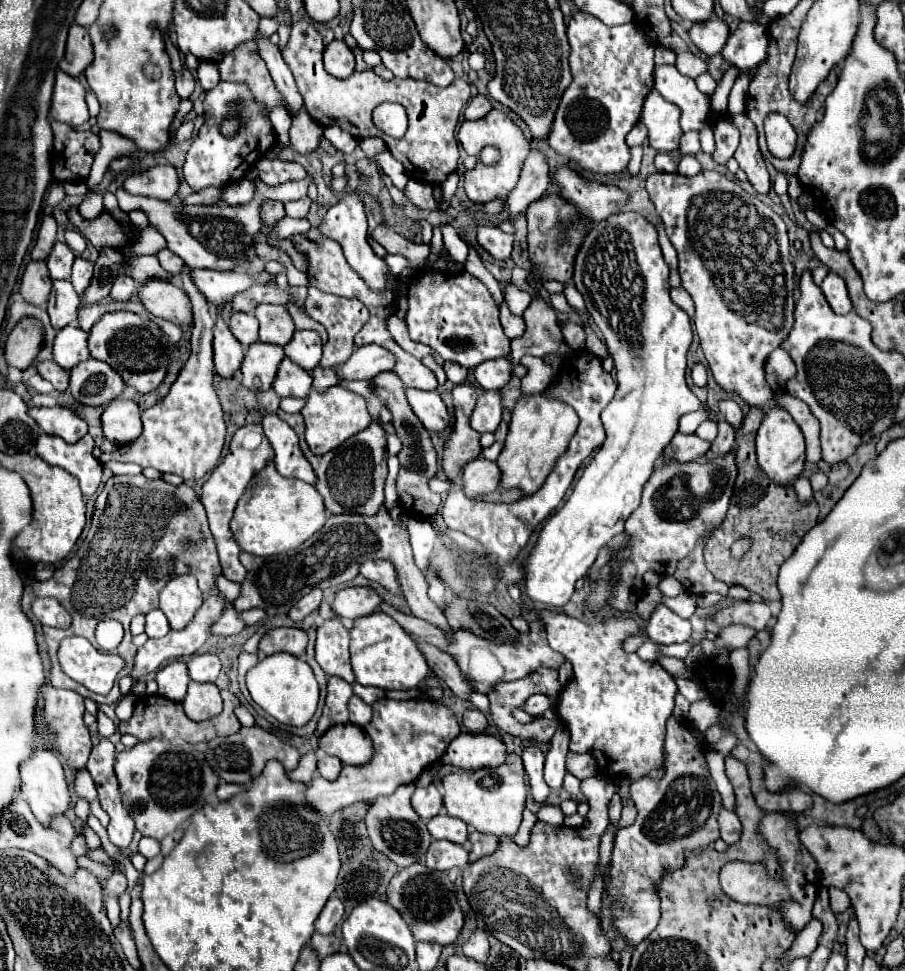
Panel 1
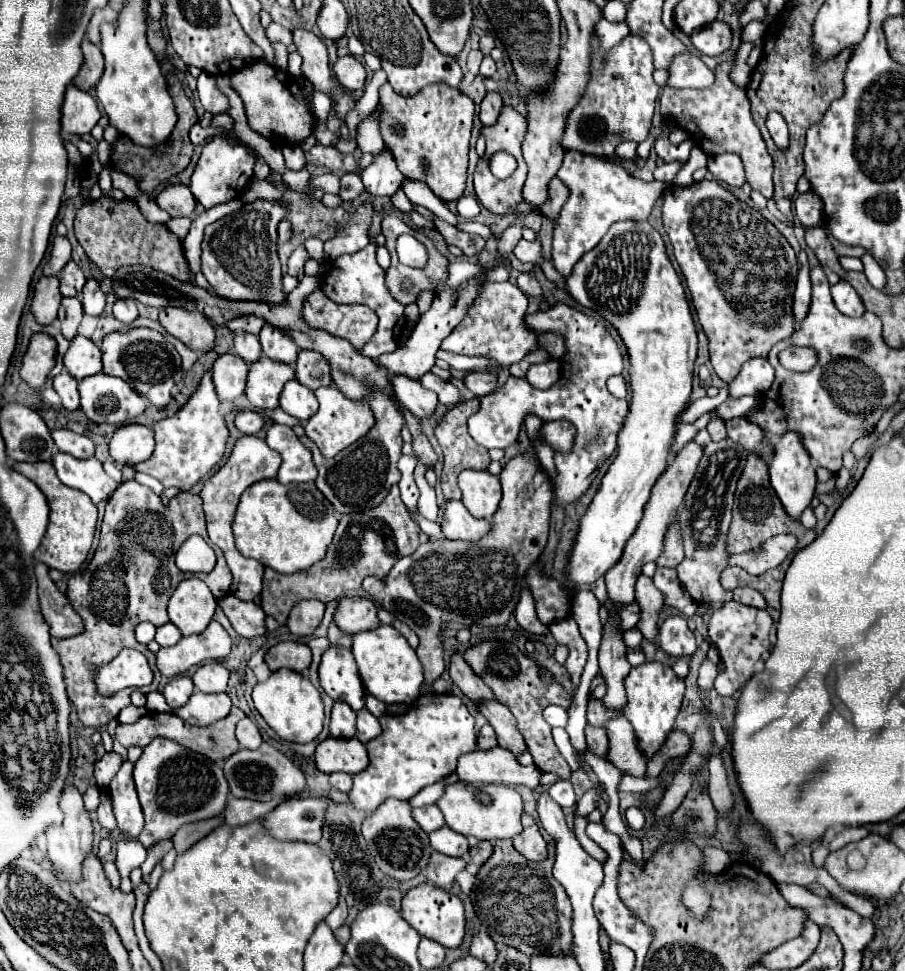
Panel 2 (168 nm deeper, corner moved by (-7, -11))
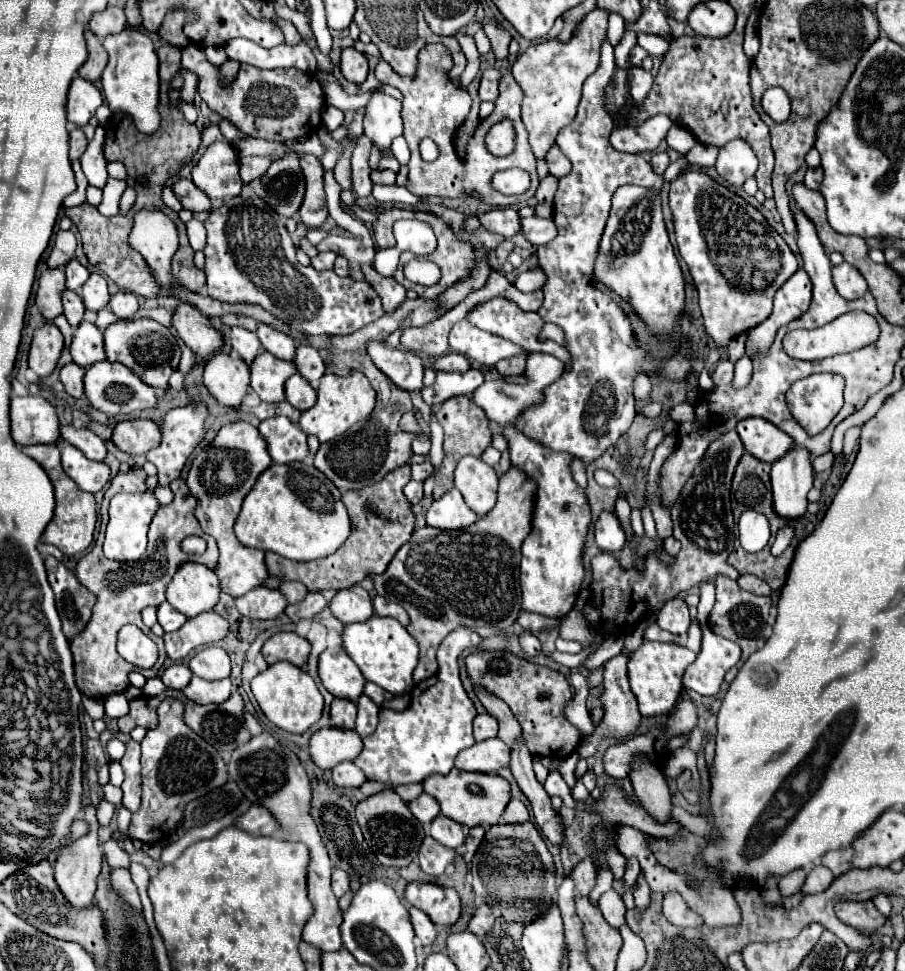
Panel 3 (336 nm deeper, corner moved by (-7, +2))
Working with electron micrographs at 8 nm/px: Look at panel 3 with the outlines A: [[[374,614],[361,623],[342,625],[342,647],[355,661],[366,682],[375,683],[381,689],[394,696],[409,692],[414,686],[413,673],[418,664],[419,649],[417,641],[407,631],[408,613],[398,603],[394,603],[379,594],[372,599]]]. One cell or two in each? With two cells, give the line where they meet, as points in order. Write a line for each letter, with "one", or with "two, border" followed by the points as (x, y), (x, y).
A: two, border (374, 614), (395, 618), (405, 628)

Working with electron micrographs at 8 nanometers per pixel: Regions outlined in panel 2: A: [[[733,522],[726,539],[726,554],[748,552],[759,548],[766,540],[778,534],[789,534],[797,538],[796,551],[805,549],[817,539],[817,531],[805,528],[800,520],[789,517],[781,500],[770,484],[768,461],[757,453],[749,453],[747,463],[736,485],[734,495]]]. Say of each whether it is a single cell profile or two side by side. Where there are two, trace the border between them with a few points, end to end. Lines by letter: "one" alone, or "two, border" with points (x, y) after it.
A: one

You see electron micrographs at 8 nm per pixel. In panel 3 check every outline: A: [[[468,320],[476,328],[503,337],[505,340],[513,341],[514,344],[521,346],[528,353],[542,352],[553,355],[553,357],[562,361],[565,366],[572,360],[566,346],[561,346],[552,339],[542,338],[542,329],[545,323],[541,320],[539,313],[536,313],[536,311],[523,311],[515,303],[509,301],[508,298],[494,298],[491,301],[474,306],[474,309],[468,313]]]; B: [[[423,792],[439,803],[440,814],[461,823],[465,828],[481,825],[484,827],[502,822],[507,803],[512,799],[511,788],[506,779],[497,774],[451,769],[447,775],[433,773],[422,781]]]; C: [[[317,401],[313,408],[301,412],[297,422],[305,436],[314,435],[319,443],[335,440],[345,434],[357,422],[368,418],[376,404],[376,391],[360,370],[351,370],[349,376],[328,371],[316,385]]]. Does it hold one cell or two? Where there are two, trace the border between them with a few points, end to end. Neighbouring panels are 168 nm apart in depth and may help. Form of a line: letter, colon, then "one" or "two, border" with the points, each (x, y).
A: one
B: one
C: one

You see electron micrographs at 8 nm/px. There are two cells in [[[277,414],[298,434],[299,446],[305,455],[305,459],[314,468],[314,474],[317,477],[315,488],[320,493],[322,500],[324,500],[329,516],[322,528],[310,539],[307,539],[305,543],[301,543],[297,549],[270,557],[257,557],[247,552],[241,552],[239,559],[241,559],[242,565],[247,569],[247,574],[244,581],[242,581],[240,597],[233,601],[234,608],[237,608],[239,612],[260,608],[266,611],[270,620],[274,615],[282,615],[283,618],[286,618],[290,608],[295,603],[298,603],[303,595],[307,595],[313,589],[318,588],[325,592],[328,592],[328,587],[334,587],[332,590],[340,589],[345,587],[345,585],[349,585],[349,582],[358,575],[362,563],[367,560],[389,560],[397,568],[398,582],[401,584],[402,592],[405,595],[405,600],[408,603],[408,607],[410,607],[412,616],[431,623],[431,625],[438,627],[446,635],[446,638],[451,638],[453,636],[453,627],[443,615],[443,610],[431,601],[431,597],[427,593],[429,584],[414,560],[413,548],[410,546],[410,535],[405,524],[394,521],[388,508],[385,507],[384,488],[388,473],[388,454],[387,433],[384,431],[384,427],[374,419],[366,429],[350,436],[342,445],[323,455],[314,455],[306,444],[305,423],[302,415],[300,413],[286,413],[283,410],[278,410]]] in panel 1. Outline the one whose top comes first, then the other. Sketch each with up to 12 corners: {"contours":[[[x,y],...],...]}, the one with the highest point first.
{"contours":[[[300,413],[298,434],[329,514],[376,515],[385,504],[387,433],[376,419],[323,455]],[[329,514],[297,549],[257,557],[239,612],[286,618],[303,595],[349,585],[367,560],[397,568],[412,616],[453,636],[405,524]]]}

